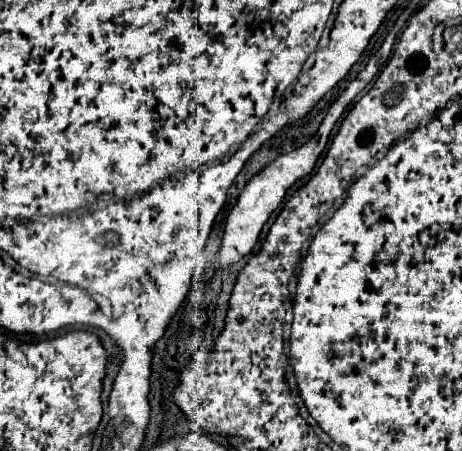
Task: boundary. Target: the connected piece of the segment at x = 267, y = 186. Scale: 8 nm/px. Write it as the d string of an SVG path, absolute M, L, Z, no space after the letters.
M367 63L367 67L365 67L365 69L347 85L347 89L331 103L325 121L321 123L317 135L313 137L315 143L309 143L309 141L307 141L307 143L303 143L301 147L293 149L291 153L279 155L275 161L271 161L263 171L259 171L259 173L243 187L243 191L241 191L241 195L239 195L235 207L231 209L231 213L229 213L229 217L227 217L225 235L223 235L223 245L221 245L221 251L219 251L223 265L237 263L239 259L243 259L245 255L249 255L249 253L253 251L253 247L255 247L255 243L257 243L257 239L259 239L259 233L261 233L263 225L267 223L269 215L271 215L271 213L279 207L279 203L283 201L287 189L289 189L295 181L299 181L301 177L305 177L305 175L309 175L309 173L313 171L313 167L315 167L315 163L317 163L321 151L323 151L325 145L327 145L327 139L329 139L329 133L331 133L335 121L343 115L343 111L349 107L349 103L371 83L371 79L377 75L379 69L381 69L381 63Z

